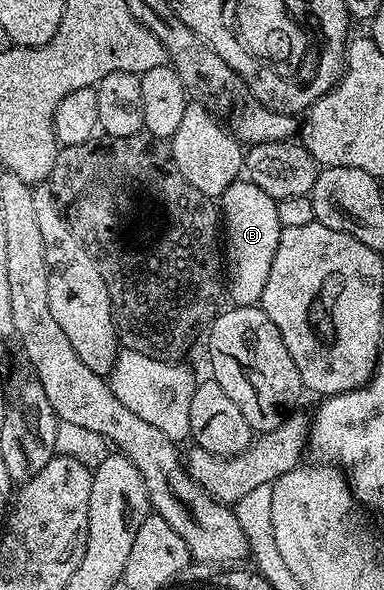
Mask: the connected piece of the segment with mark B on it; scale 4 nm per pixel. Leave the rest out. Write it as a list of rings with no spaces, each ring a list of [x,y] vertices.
[[[249,179],[234,181],[220,198],[220,221],[224,226],[224,289],[234,305],[258,305],[264,283],[272,272],[272,258],[280,243],[283,228],[278,202],[268,191],[260,191]]]

